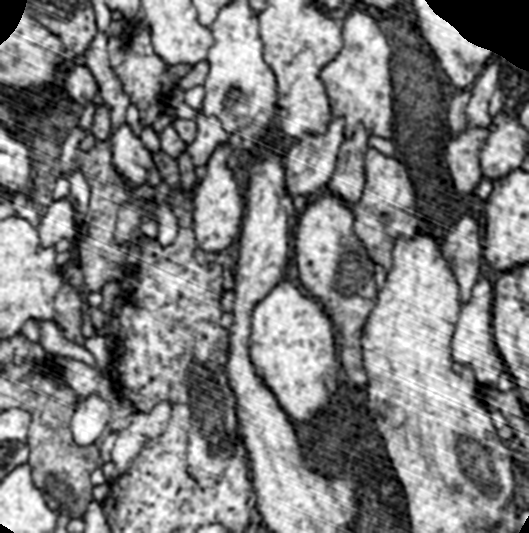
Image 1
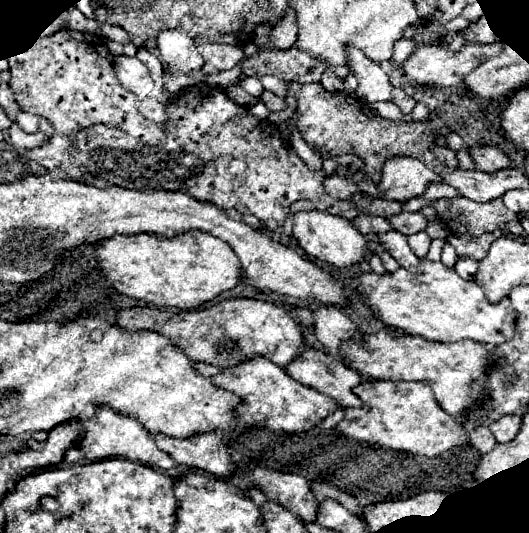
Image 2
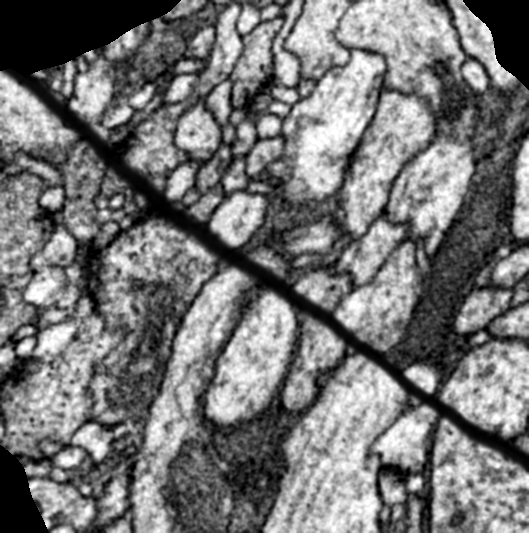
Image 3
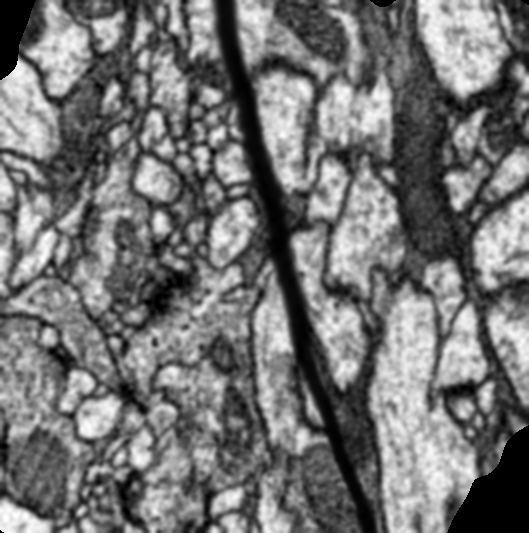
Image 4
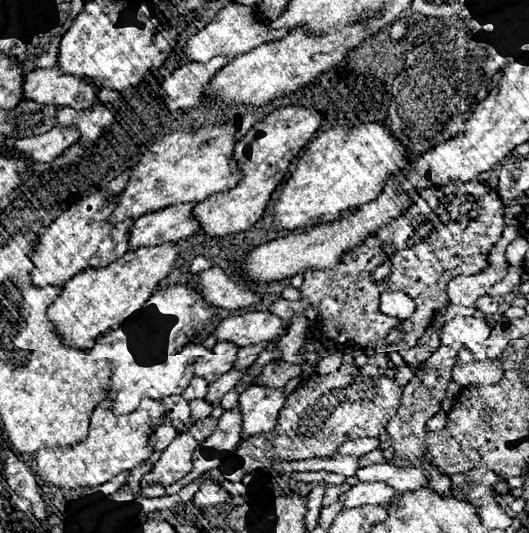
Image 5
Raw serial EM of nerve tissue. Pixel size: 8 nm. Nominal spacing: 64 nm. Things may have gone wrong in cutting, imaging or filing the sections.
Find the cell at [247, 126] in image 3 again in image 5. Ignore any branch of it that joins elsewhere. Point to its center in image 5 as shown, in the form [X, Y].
[218, 390]

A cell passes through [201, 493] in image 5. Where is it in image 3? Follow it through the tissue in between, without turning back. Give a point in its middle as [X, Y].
[199, 46]

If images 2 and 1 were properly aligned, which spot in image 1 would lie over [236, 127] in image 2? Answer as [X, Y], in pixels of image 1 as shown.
[143, 341]

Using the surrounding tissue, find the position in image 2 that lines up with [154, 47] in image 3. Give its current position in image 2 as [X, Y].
[472, 117]

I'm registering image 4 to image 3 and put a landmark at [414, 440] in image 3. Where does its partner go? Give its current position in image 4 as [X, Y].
[465, 352]

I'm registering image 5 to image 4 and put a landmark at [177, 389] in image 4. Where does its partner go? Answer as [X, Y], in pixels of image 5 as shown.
[431, 291]

